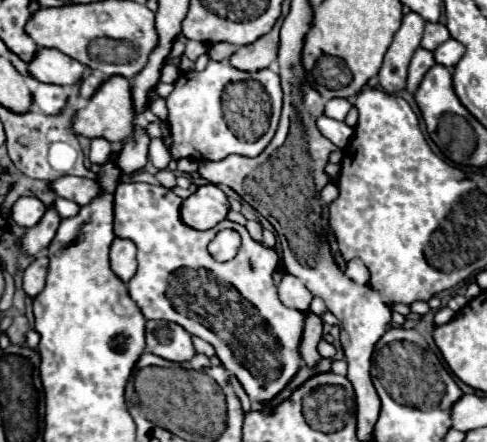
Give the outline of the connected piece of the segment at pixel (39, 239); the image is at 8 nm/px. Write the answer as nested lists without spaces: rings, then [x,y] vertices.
[[[48,206],[42,220],[34,228],[26,230],[26,234],[24,234],[22,242],[20,242],[22,252],[34,256],[38,250],[48,248],[50,240],[54,238],[56,230],[58,230],[58,224],[60,224],[60,214],[58,214],[56,206]]]

